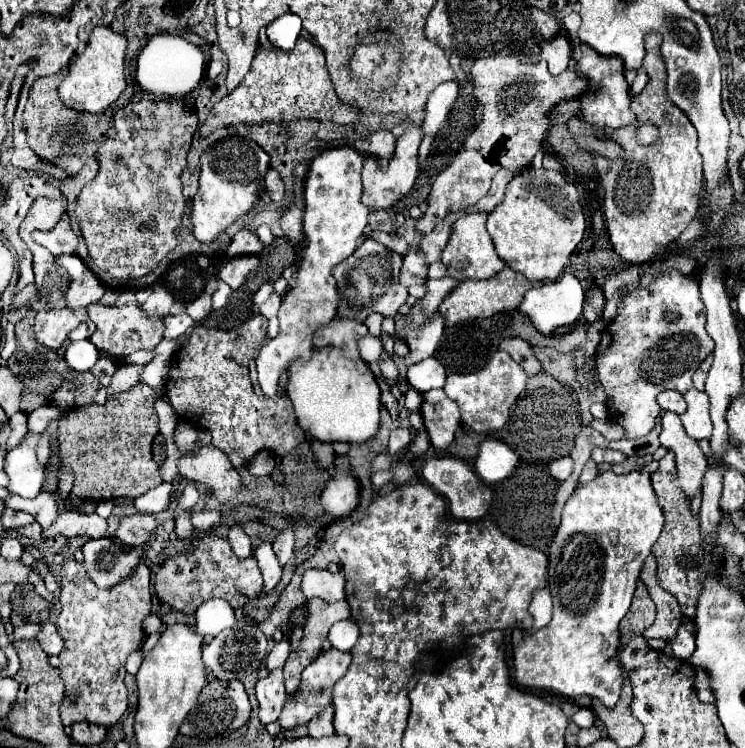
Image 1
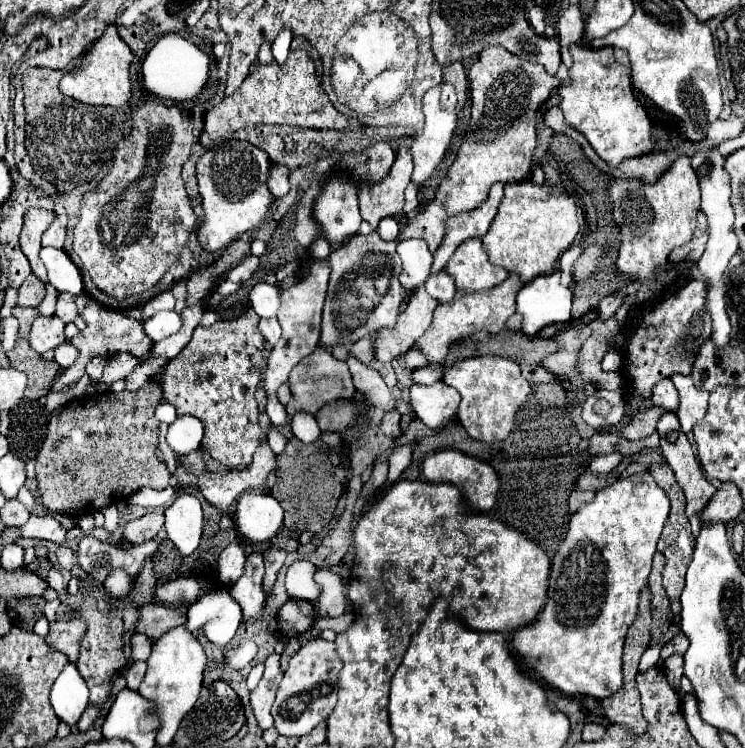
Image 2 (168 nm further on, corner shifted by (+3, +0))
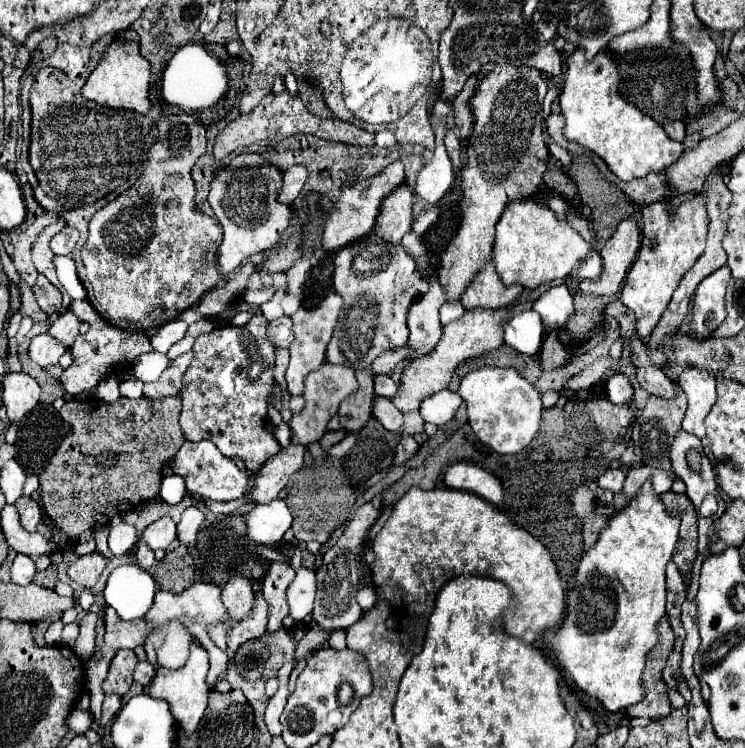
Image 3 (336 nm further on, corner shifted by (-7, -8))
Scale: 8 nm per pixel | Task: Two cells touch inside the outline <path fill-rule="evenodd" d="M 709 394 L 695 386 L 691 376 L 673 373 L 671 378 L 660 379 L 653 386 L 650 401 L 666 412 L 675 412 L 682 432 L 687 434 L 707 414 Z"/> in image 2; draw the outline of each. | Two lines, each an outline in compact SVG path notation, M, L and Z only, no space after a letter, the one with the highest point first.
M673 373L671 381L677 388L679 405L674 411L683 433L691 433L696 423L701 423L707 414L710 392L694 385L692 377Z
M663 378L653 386L652 394L650 394L650 401L653 406L663 408L666 412L674 412L679 405L679 396L677 388L671 381L671 378Z

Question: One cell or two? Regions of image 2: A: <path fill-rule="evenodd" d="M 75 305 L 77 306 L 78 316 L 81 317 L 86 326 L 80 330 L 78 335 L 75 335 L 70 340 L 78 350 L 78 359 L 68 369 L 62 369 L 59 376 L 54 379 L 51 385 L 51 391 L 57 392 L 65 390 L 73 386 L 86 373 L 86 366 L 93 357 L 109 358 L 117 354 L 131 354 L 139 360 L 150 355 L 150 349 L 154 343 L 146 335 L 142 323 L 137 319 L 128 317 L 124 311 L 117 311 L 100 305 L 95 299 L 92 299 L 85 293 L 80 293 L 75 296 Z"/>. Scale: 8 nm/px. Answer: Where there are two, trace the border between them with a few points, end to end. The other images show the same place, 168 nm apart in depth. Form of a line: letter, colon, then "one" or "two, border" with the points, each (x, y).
A: one

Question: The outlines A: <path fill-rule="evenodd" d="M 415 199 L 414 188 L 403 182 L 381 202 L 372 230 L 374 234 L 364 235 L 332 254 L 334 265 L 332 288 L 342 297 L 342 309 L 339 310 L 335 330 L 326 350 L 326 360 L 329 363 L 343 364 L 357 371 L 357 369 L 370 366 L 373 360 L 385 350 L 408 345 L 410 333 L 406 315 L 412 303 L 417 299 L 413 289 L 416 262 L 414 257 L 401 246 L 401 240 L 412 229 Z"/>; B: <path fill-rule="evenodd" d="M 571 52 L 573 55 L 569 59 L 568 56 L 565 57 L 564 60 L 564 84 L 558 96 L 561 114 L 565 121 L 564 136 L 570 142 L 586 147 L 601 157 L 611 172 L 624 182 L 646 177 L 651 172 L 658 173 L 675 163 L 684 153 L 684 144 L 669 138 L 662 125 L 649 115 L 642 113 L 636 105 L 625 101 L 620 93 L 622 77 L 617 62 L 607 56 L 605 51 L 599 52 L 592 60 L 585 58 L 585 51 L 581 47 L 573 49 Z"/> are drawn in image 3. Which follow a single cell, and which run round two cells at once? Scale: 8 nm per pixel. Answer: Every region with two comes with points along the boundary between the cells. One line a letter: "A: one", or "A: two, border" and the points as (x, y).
A: two, border (373, 234), (376, 234), (390, 244), (400, 244)
B: one

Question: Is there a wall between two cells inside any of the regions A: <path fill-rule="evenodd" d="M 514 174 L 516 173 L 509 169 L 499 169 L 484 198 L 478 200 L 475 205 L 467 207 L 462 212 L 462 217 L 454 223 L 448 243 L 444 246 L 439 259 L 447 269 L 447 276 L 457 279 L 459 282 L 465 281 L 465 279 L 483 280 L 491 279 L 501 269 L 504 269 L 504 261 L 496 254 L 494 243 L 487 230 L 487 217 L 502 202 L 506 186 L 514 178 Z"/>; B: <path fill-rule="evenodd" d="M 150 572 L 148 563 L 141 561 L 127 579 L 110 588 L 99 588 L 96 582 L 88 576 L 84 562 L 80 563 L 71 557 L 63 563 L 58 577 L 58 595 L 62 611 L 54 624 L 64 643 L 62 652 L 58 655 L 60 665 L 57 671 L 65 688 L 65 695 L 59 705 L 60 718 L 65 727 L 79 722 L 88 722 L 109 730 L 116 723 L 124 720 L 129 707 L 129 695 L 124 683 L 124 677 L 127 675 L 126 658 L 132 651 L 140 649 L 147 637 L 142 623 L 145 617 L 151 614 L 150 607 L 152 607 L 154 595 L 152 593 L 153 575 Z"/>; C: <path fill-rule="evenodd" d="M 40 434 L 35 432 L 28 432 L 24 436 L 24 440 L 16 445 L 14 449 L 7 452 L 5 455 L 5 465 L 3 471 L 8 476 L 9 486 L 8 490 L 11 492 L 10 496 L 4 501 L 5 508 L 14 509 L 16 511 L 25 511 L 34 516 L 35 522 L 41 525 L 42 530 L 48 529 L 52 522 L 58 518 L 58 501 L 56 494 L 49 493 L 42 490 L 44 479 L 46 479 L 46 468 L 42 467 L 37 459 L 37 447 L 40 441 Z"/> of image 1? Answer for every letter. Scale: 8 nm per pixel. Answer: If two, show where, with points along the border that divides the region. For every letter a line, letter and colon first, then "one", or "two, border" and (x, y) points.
A: two, border (463, 212), (484, 210), (488, 213)
B: one
C: two, border (42, 492), (40, 491), (31, 498), (14, 493), (11, 494)

